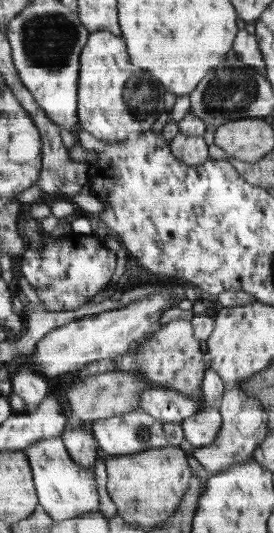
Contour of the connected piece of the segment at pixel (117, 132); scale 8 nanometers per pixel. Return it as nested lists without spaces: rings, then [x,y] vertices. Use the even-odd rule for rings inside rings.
[[[107,30],[91,33],[81,52],[80,64],[80,125],[97,139],[120,142],[136,138],[149,131],[161,113],[167,112],[165,93],[168,89],[131,63],[123,37]]]

